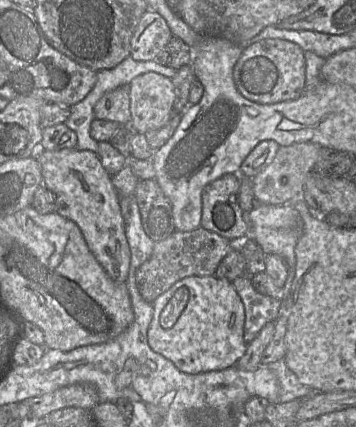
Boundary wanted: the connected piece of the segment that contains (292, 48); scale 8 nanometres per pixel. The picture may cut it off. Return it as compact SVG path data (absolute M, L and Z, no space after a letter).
M265 39L247 46L233 69L233 79L239 93L262 105L298 99L307 89L305 74L302 48L296 43L281 39Z

